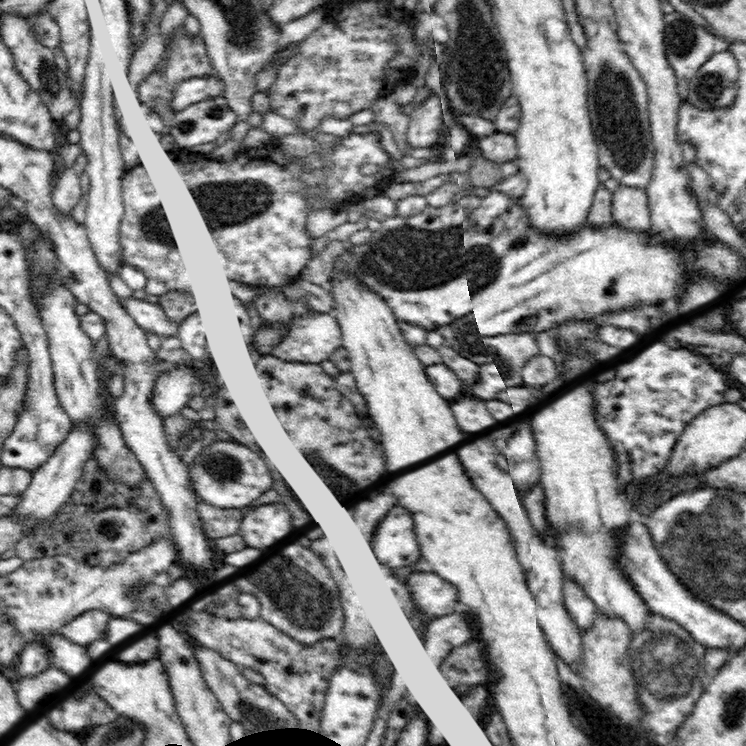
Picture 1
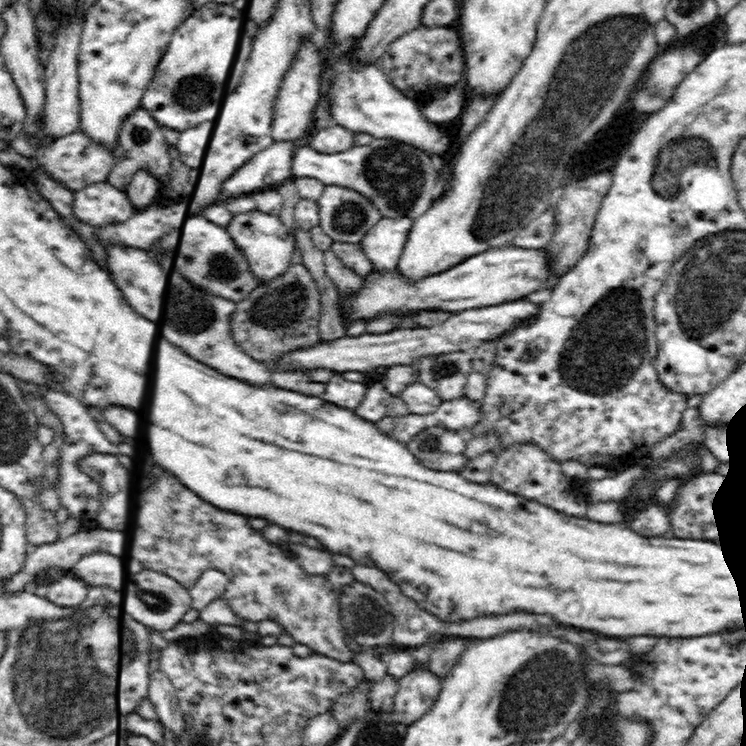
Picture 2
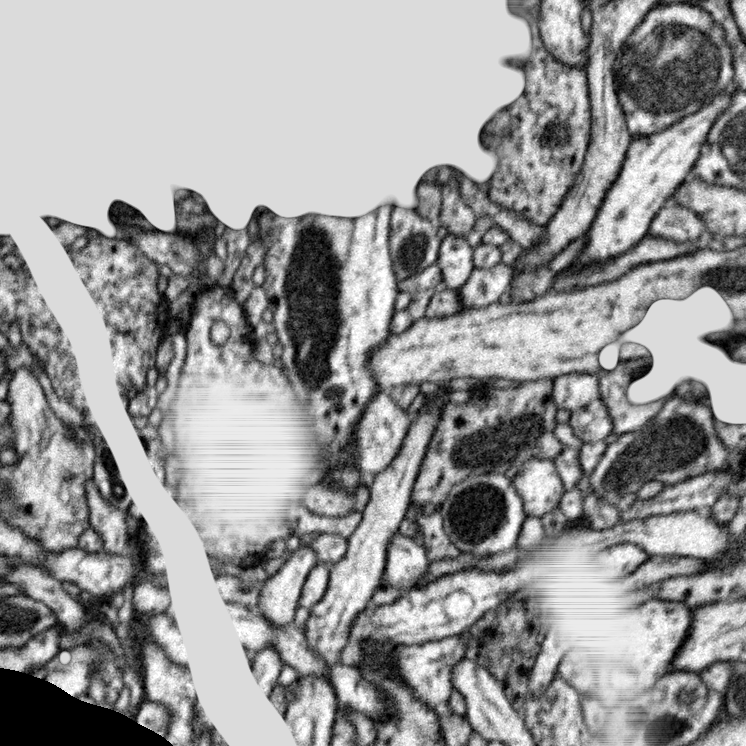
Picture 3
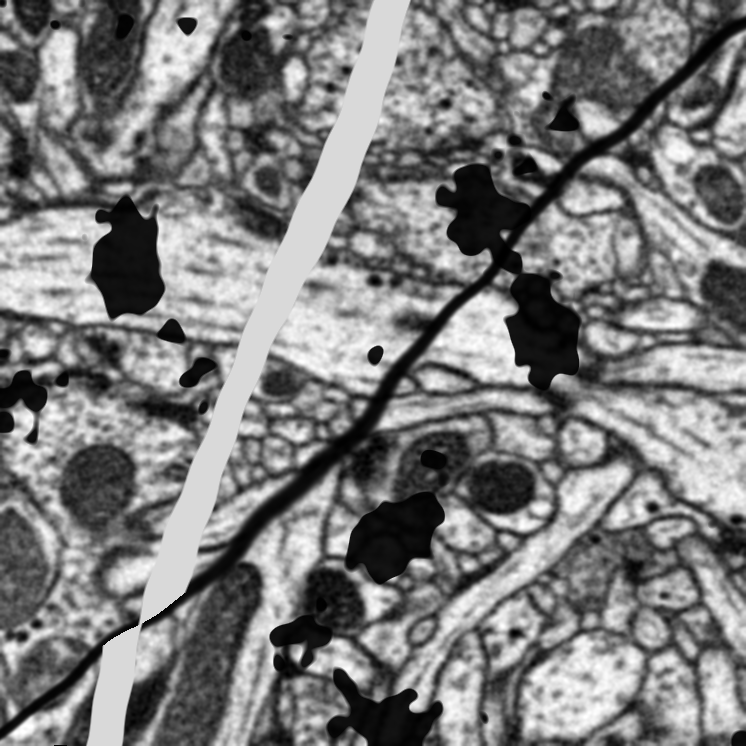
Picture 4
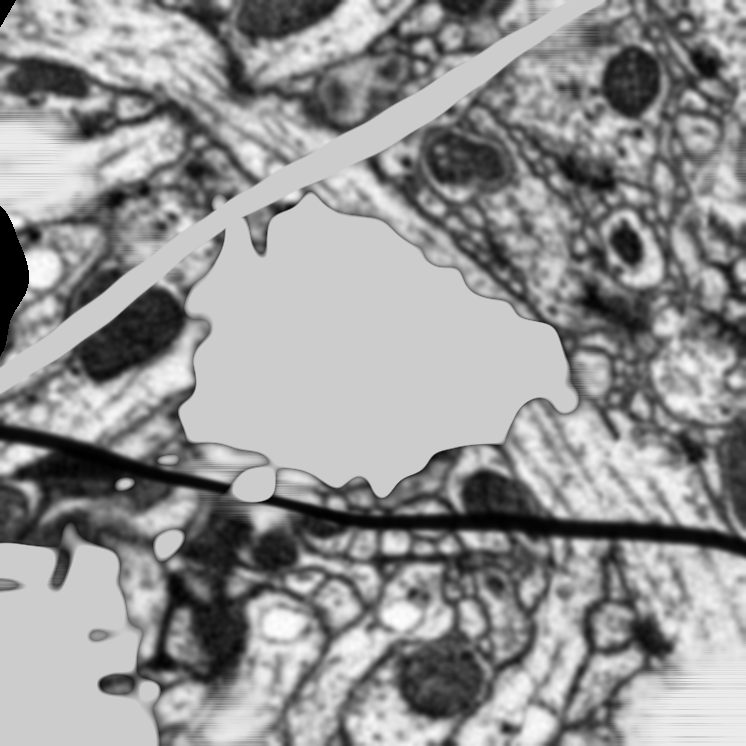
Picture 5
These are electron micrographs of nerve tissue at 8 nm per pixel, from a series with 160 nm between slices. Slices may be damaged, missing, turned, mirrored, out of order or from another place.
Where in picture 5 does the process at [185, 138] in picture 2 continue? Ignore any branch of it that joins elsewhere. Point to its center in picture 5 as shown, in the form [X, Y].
[472, 623]

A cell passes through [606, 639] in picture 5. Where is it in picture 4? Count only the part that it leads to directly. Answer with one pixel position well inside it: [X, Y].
[677, 591]

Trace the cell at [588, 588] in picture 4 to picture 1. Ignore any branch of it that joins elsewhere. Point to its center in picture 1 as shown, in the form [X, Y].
[106, 519]

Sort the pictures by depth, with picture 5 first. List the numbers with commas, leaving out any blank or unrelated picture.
5, 2, 4, 3, 1

